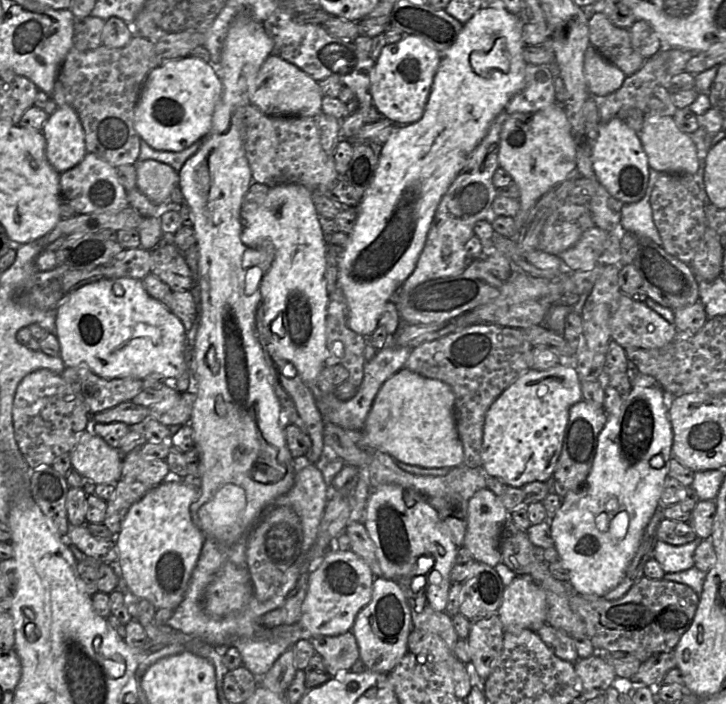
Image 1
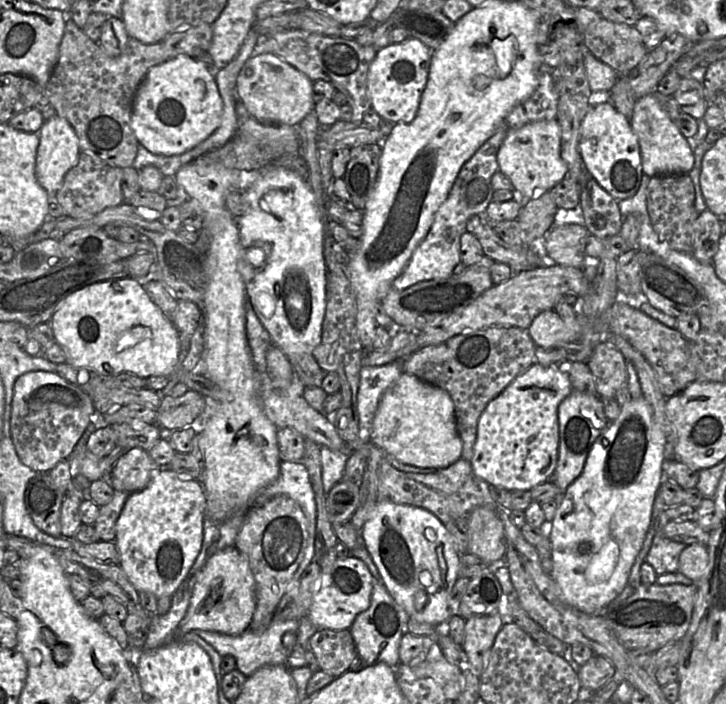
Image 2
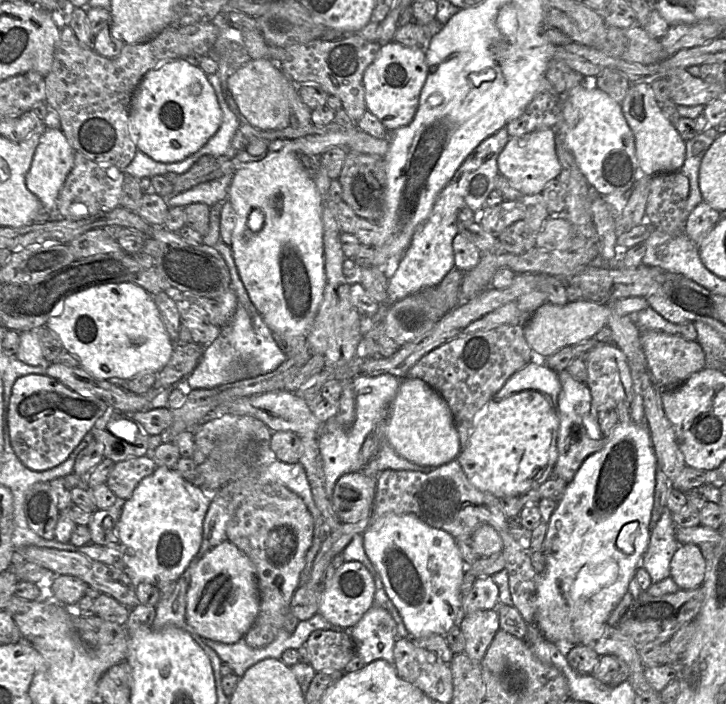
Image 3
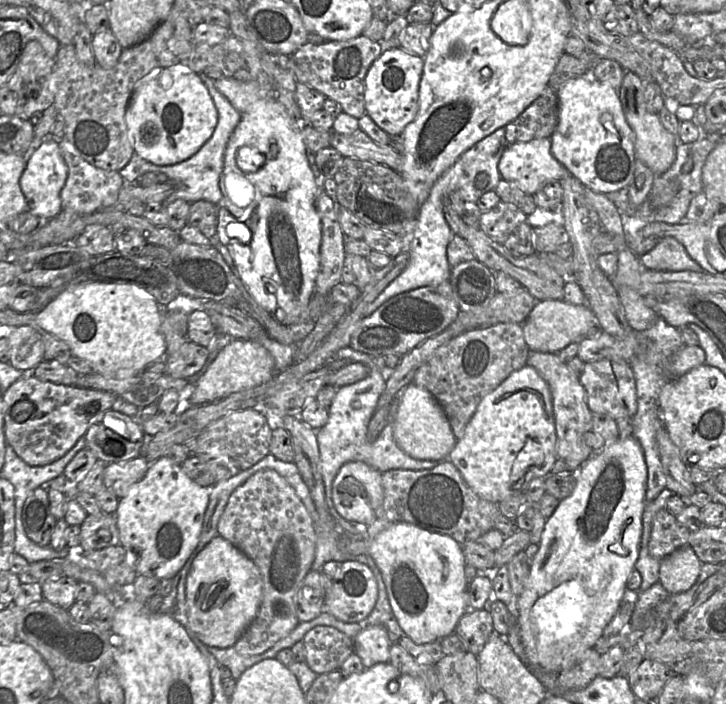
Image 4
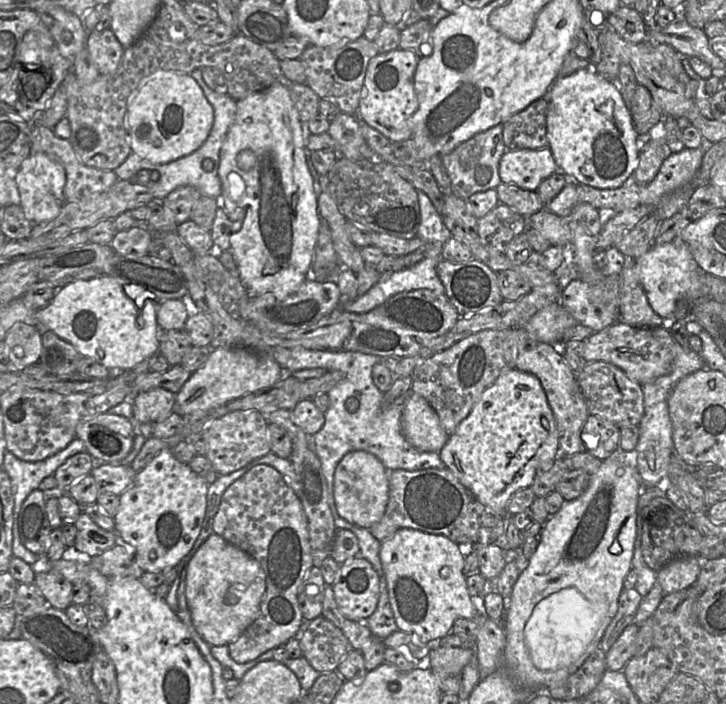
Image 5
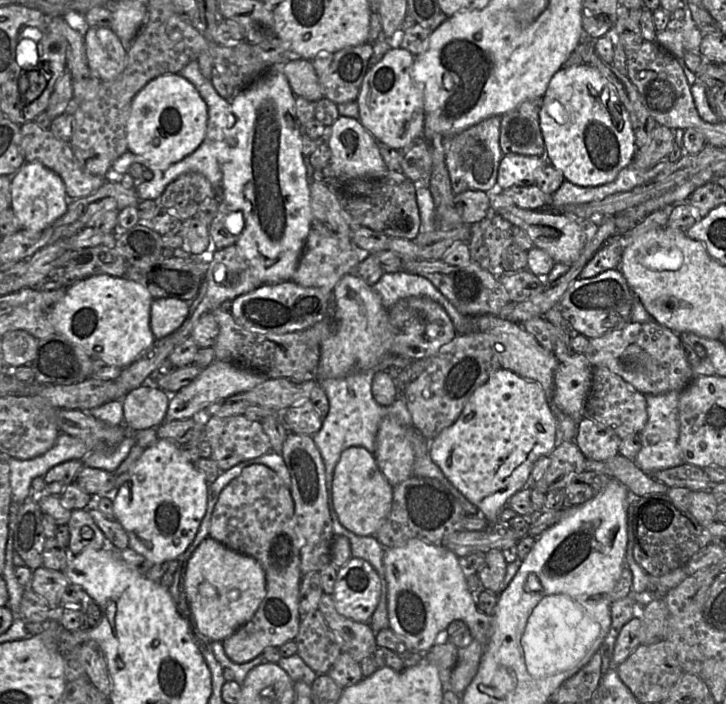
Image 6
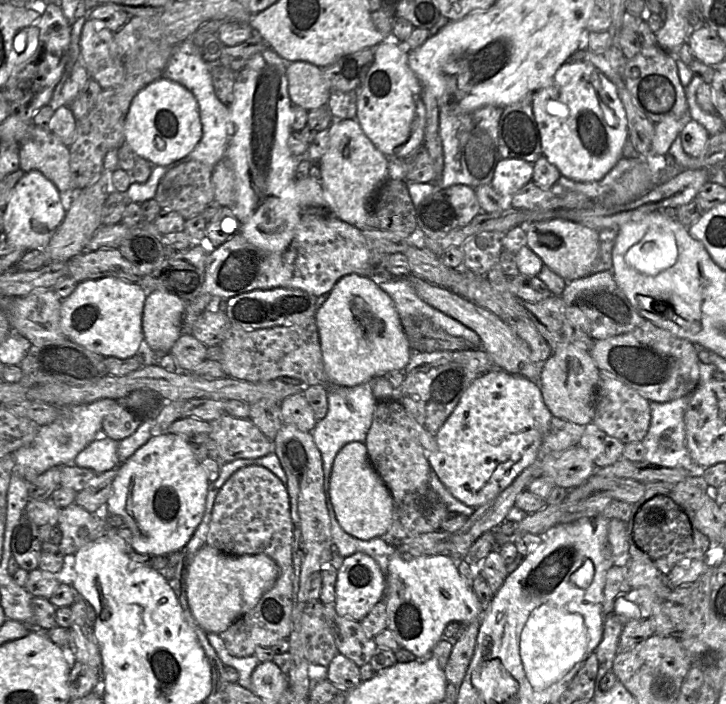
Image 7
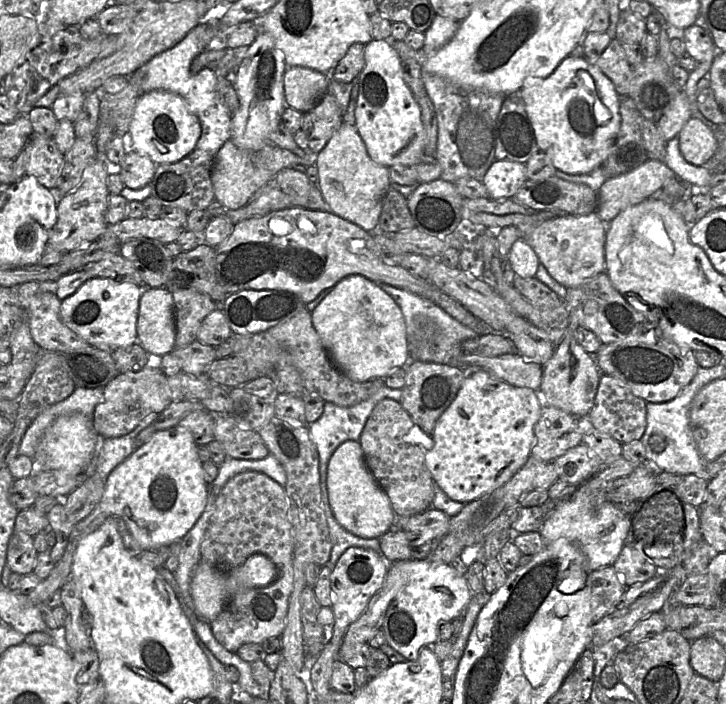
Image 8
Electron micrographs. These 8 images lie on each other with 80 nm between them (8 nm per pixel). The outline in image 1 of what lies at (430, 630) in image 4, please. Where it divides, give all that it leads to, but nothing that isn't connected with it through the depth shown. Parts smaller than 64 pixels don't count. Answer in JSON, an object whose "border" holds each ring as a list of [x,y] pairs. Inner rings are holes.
{"border":[[[384,484],[372,490],[363,525],[375,544],[381,577],[398,581],[424,576],[430,607],[435,611],[445,611],[452,584],[450,572],[458,548],[444,529],[437,510],[414,490],[397,484]]]}

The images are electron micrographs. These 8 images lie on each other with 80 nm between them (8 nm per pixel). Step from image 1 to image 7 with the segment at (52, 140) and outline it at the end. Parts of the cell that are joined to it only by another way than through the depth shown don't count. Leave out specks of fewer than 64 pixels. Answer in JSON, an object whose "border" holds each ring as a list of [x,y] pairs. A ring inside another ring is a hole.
{"border":[[[30,170],[16,183],[3,213],[2,238],[21,250],[44,249],[62,223],[66,208],[56,185],[39,170]]]}

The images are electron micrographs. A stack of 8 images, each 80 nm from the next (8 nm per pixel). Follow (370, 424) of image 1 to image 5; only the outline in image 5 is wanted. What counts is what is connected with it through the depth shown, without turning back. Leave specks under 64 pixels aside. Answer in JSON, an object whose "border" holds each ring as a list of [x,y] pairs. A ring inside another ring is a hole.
{"border":[[[412,392],[404,405],[401,425],[408,443],[423,452],[439,454],[450,436],[442,428],[430,404]]]}

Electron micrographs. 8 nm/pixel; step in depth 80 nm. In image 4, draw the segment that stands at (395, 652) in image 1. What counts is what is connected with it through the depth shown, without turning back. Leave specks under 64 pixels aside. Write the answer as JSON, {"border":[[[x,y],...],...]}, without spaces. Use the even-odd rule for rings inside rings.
{"border":[[[362,625],[362,629],[353,640],[355,653],[360,657],[365,668],[377,663],[389,662],[389,649],[392,643],[384,626]]]}

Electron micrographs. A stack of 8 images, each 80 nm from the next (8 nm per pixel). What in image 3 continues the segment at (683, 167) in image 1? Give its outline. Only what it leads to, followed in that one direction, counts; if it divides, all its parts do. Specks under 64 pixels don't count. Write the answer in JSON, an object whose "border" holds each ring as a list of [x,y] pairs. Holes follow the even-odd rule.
{"border":[[[631,83],[620,106],[635,137],[636,158],[641,171],[647,176],[677,172],[685,161],[686,142],[663,115],[651,86]]]}

